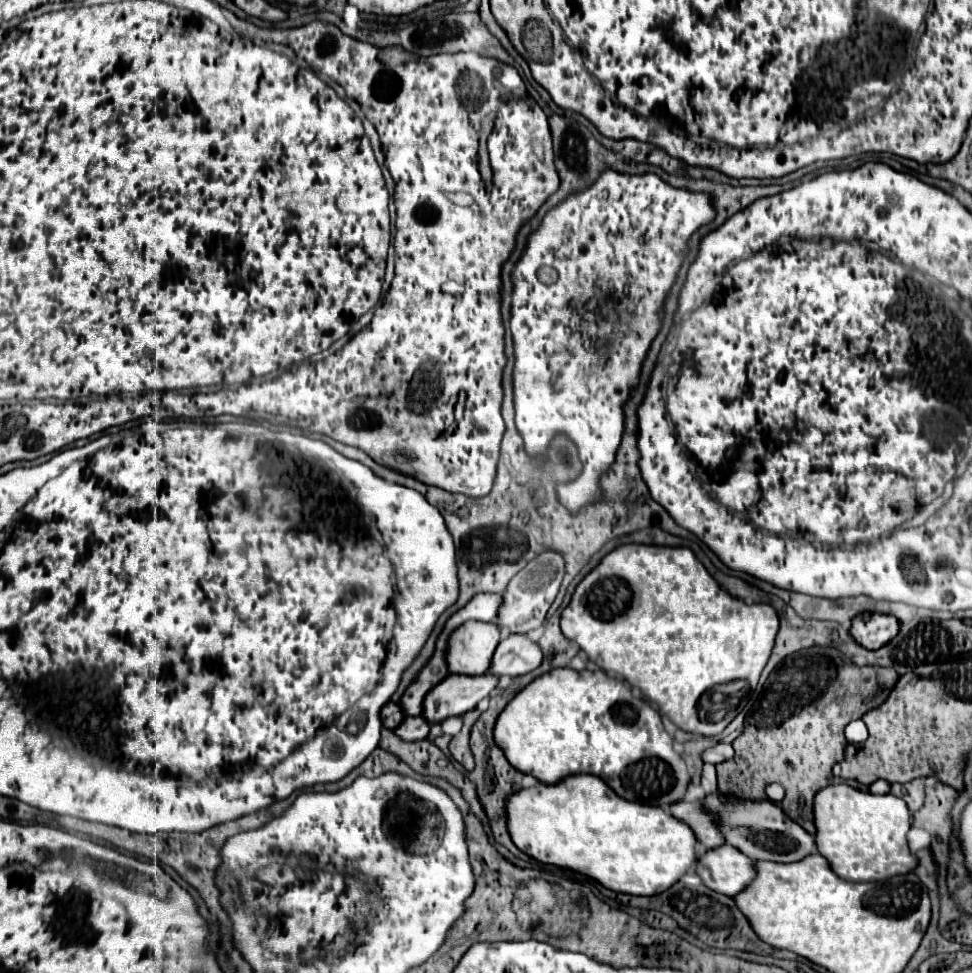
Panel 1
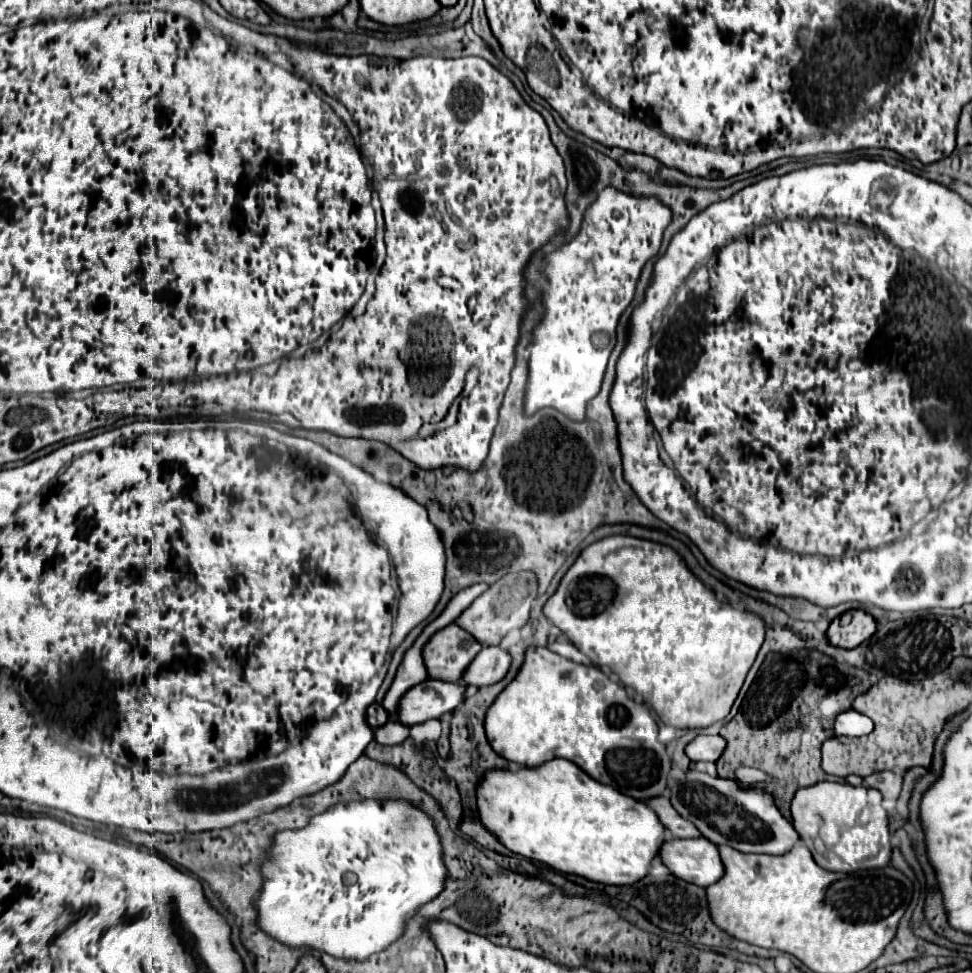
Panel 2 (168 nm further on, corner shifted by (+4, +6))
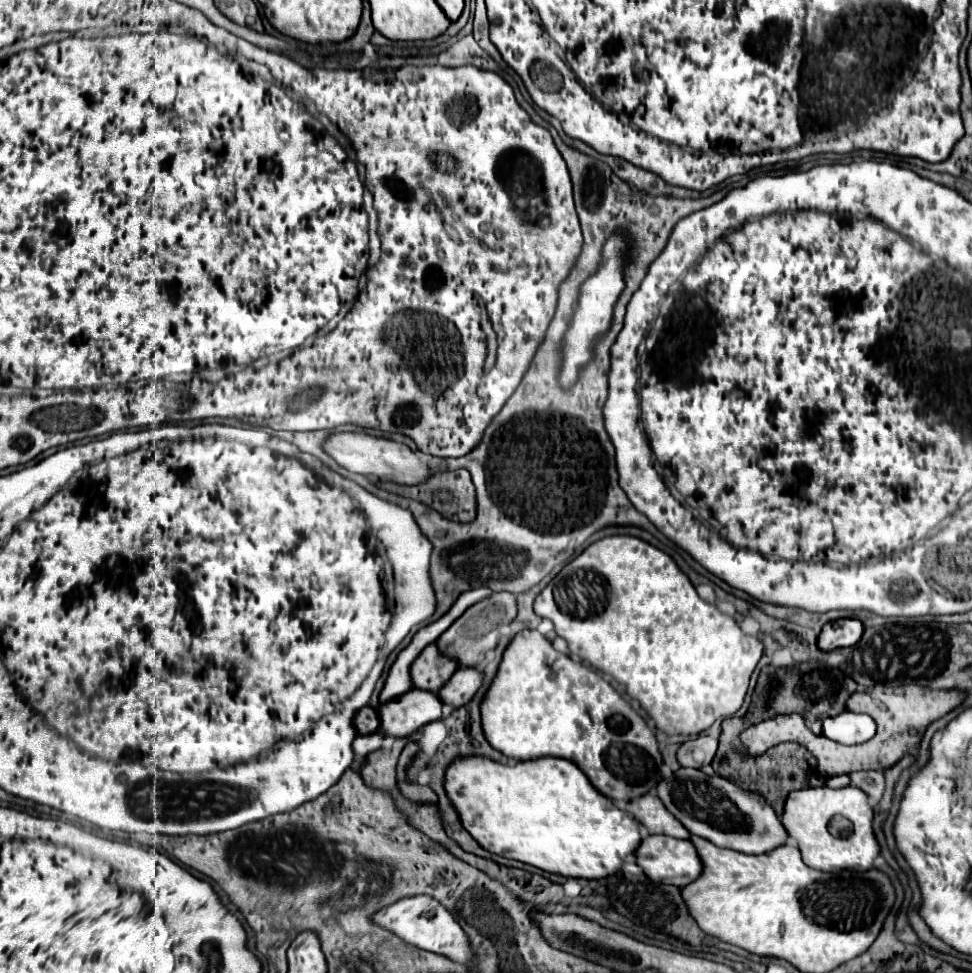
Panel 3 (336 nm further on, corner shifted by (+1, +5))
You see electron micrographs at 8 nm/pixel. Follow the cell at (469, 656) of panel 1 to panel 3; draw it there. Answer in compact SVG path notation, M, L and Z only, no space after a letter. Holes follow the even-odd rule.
M430 643L412 663L414 687L428 689L434 693L438 693L458 669L458 661L452 661L452 657L440 653L440 649L436 647L436 643Z

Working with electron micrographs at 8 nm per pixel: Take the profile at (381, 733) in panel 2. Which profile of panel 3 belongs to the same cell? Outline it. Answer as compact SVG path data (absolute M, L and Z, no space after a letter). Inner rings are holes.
M378 731L376 733L370 733L370 735L356 737L356 745L354 745L356 755L362 757L364 753L372 753L372 751L380 749L382 747L382 741L384 741L384 733L378 733Z

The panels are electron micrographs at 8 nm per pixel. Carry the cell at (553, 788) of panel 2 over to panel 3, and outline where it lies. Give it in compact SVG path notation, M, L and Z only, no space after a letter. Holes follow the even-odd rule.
M464 757L448 767L446 789L458 807L462 825L484 849L542 871L604 879L616 875L624 859L634 855L642 843L640 823L604 797L566 759L540 757L508 765L486 757Z

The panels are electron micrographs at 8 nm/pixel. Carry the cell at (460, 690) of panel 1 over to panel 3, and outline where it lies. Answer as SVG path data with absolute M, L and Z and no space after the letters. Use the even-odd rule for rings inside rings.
M410 689L402 697L380 705L380 731L392 737L410 737L420 727L442 717L442 701L436 693Z

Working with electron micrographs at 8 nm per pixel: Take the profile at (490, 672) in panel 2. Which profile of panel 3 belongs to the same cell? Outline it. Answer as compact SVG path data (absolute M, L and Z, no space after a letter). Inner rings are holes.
M458 667L450 681L438 691L444 703L452 703L454 707L466 705L476 691L482 687L484 673L478 667Z

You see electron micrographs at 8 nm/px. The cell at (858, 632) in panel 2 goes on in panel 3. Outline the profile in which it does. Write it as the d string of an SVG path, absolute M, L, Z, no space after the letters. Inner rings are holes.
M838 619L826 623L822 633L818 635L818 647L822 651L832 651L838 647L852 647L860 641L864 633L864 625L858 619Z

